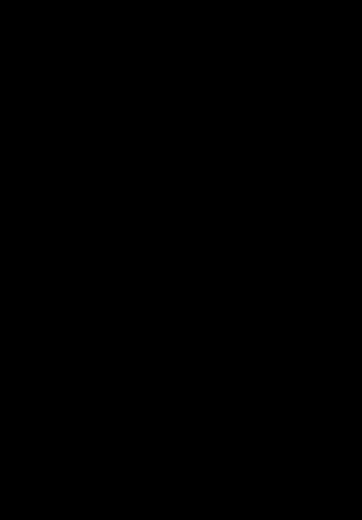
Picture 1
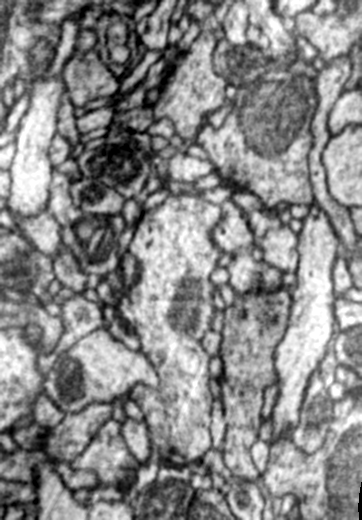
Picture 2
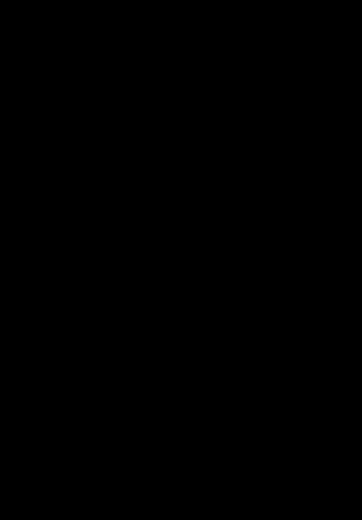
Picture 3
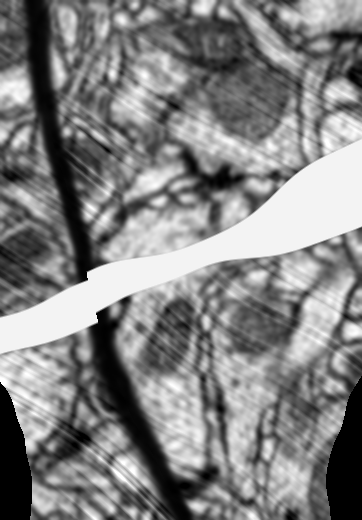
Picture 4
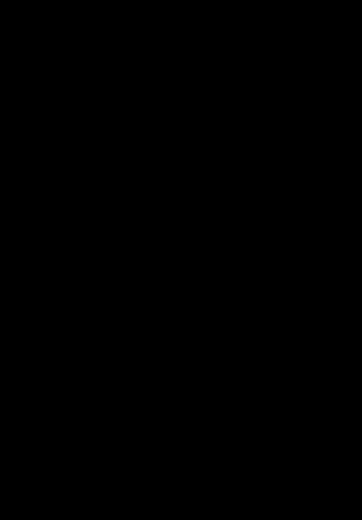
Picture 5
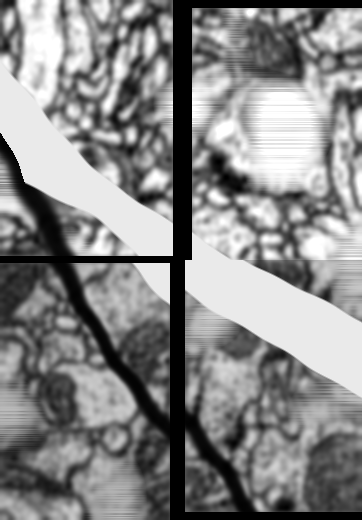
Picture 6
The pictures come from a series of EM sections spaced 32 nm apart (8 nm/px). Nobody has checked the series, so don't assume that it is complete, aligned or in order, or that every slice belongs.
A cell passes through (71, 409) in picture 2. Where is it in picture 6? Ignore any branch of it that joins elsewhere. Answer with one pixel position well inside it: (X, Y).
(81, 396)

